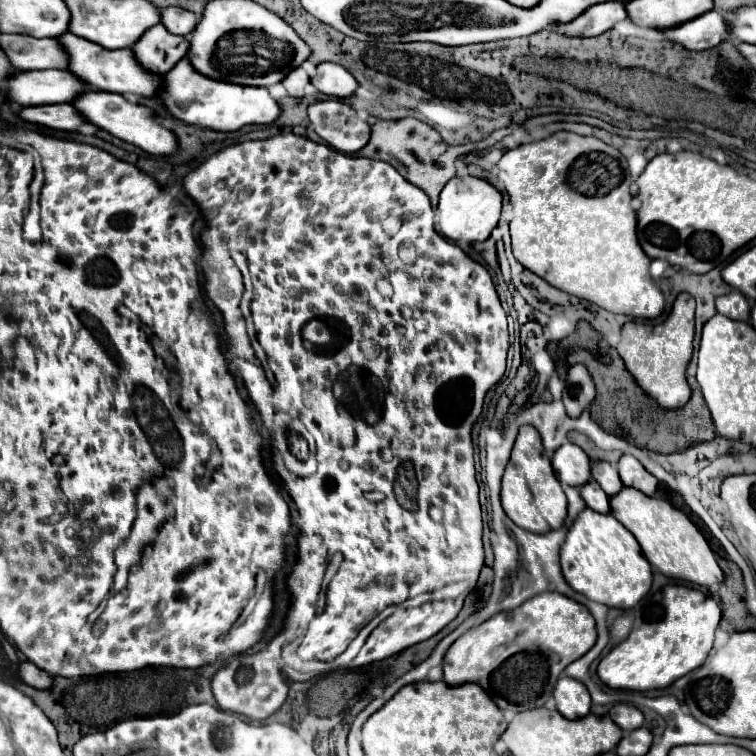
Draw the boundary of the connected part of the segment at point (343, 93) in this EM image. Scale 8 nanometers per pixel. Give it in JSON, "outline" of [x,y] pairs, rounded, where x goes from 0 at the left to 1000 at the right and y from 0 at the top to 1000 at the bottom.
{"outline":[[[439,82],[421,85],[418,98],[410,101],[410,108],[421,122],[431,127],[442,127],[442,130],[466,127],[468,119],[474,116],[474,108],[468,106],[468,101],[463,101],[458,90],[439,85]]]}

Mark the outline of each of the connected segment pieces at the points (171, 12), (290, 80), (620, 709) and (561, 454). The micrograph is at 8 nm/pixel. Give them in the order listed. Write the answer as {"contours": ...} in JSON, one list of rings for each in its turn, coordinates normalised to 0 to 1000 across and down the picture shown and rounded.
{"contours":[[[[214,11],[212,16],[212,29],[220,34],[220,40],[225,45],[233,48],[246,48],[251,42],[251,37],[257,37],[259,32],[259,21],[254,16],[246,16],[241,11]]],[[[389,90],[376,106],[373,114],[381,119],[384,127],[402,127],[402,116],[407,114],[407,98],[399,90]]],[[[812,931],[804,944],[828,971],[847,963],[852,955],[852,944],[836,931]]],[[[743,587],[730,603],[730,619],[743,640],[767,646],[780,635],[780,608],[762,587]]]]}

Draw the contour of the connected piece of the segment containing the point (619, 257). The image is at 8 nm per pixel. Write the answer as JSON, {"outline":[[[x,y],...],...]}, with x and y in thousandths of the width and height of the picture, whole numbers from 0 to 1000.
{"outline":[[[735,175],[728,183],[720,183],[720,185],[712,185],[712,188],[701,188],[701,190],[690,190],[690,193],[685,193],[680,198],[667,201],[667,206],[659,214],[659,222],[661,222],[659,235],[667,243],[667,251],[672,254],[675,267],[677,267],[675,312],[677,312],[677,336],[683,339],[685,347],[690,347],[696,354],[701,354],[701,360],[717,365],[720,370],[725,370],[735,381],[743,381],[746,386],[759,389],[765,394],[780,397],[780,399],[786,399],[794,407],[802,407],[807,413],[831,415],[831,418],[854,421],[854,423],[870,421],[876,415],[876,410],[878,410],[878,392],[876,392],[873,381],[862,373],[862,368],[857,362],[860,341],[849,333],[849,328],[844,323],[844,315],[841,315],[841,280],[833,272],[833,265],[836,265],[836,259],[833,259],[836,233],[831,228],[828,209],[815,196],[799,190],[796,185],[791,185],[786,180],[767,180],[767,177],[759,177],[759,175]]]}

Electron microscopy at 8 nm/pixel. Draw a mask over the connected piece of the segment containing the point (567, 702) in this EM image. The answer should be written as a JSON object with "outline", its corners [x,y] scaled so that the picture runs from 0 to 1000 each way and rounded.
{"outline":[[[754,894],[738,899],[733,910],[733,923],[738,942],[751,952],[770,950],[780,942],[780,918],[775,915],[775,907]]]}

